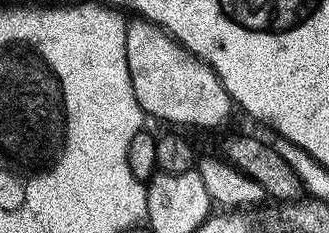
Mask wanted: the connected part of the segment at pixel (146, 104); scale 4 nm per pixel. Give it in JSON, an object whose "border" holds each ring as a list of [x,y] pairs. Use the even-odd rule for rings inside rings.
{"border":[[[132,19],[128,21],[128,30],[126,31],[126,67],[130,67],[130,83],[134,87],[134,95],[138,99],[140,108],[144,110],[149,118],[157,117],[160,121],[169,121],[169,126],[184,127],[180,125],[193,125],[196,129],[216,129],[219,125],[224,125],[228,121],[228,116],[234,113],[232,104],[232,96],[226,91],[226,87],[222,87],[222,83],[218,79],[215,71],[208,66],[207,61],[196,57],[186,47],[182,47],[177,43],[171,34],[166,29],[161,29],[160,26],[154,24],[153,21],[145,21],[143,19]]]}

